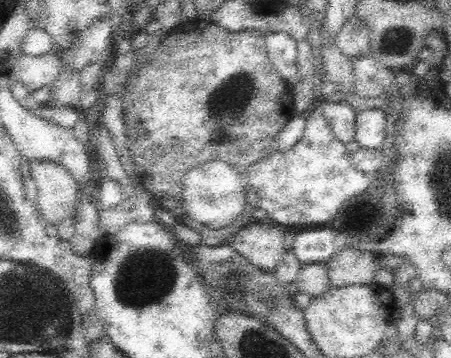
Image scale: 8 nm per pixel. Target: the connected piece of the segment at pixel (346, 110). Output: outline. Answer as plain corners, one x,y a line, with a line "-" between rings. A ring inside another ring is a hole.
346,98
338,102
329,102
323,99
319,102
319,106
324,117
328,120
334,139
344,144
352,142
355,134
357,112
346,101

